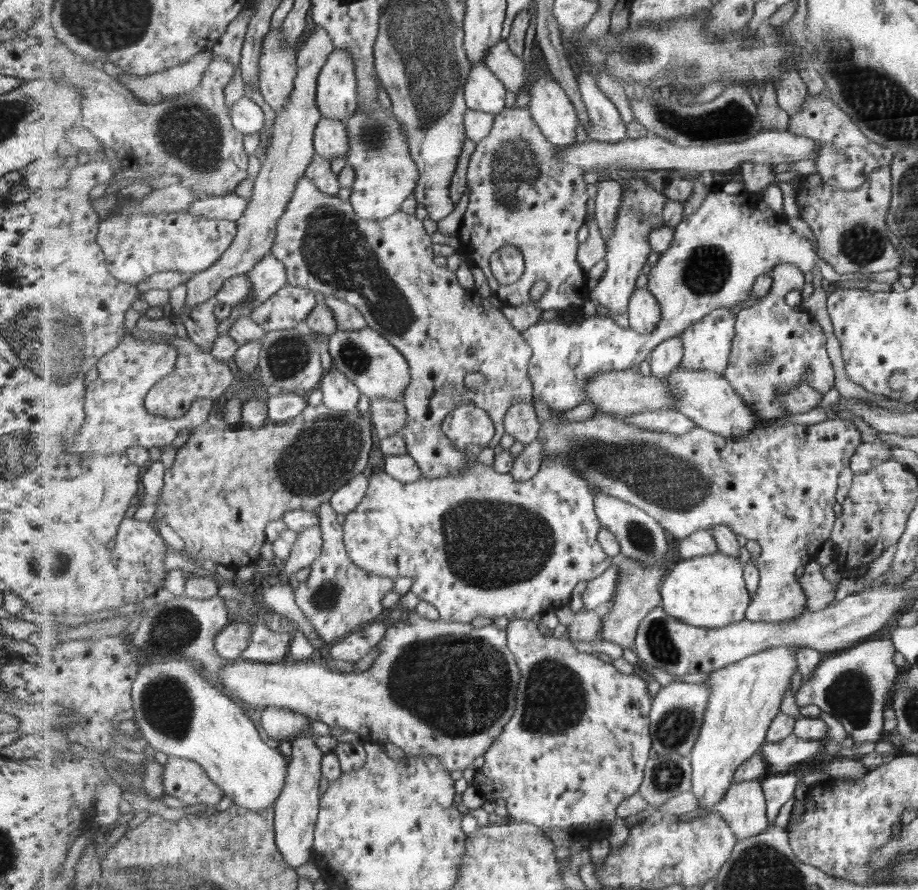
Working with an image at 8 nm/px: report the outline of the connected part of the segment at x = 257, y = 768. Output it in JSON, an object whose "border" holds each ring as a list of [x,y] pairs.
{"border":[[[181,655],[142,663],[132,686],[135,721],[142,737],[168,757],[199,763],[235,804],[252,811],[275,806],[287,784],[290,759],[265,744],[233,695],[213,686],[200,667]]]}

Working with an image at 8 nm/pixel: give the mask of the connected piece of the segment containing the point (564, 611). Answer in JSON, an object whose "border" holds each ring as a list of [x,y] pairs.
{"border":[[[563,605],[556,610],[561,624],[567,627],[569,637],[573,640],[600,643],[601,630],[604,622],[601,616],[593,610],[573,612],[569,605]]]}

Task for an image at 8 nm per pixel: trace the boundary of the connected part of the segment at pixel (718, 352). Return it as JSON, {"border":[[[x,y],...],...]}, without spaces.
{"border":[[[718,309],[685,330],[680,335],[685,347],[685,354],[680,367],[685,368],[685,370],[715,372],[724,376],[729,368],[729,361],[732,356],[737,317],[738,314],[733,314],[729,309]]]}

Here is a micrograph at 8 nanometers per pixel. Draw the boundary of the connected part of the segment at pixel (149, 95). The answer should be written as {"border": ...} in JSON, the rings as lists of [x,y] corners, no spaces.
{"border":[[[207,50],[160,73],[151,73],[144,77],[123,76],[123,86],[146,103],[161,103],[169,98],[187,96],[202,84],[214,57],[213,51]]]}

